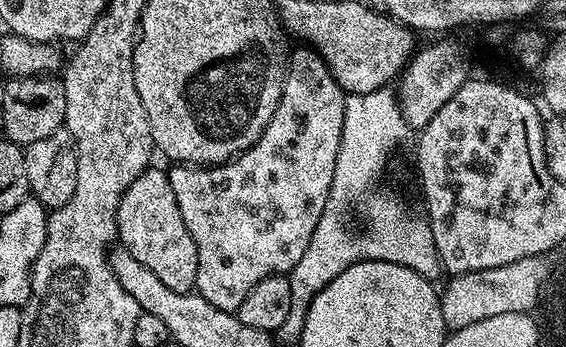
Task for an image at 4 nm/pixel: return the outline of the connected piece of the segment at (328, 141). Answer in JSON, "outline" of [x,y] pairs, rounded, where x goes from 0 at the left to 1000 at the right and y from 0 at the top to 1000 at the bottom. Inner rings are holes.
{"outline":[[[544,133],[519,135],[511,156],[504,245],[496,291],[479,329],[479,352],[461,395],[429,444],[399,473],[382,478],[336,478],[313,473],[297,487],[302,548],[309,548],[309,582],[316,582],[316,617],[345,686],[348,723],[346,844],[373,882],[396,899],[417,902],[436,859],[436,836],[473,795],[500,795],[535,744],[542,697],[564,651],[564,628],[585,548],[585,513],[592,501],[592,455],[599,444],[599,398],[606,398],[606,323],[611,268],[592,236],[585,202],[567,161]]]}

